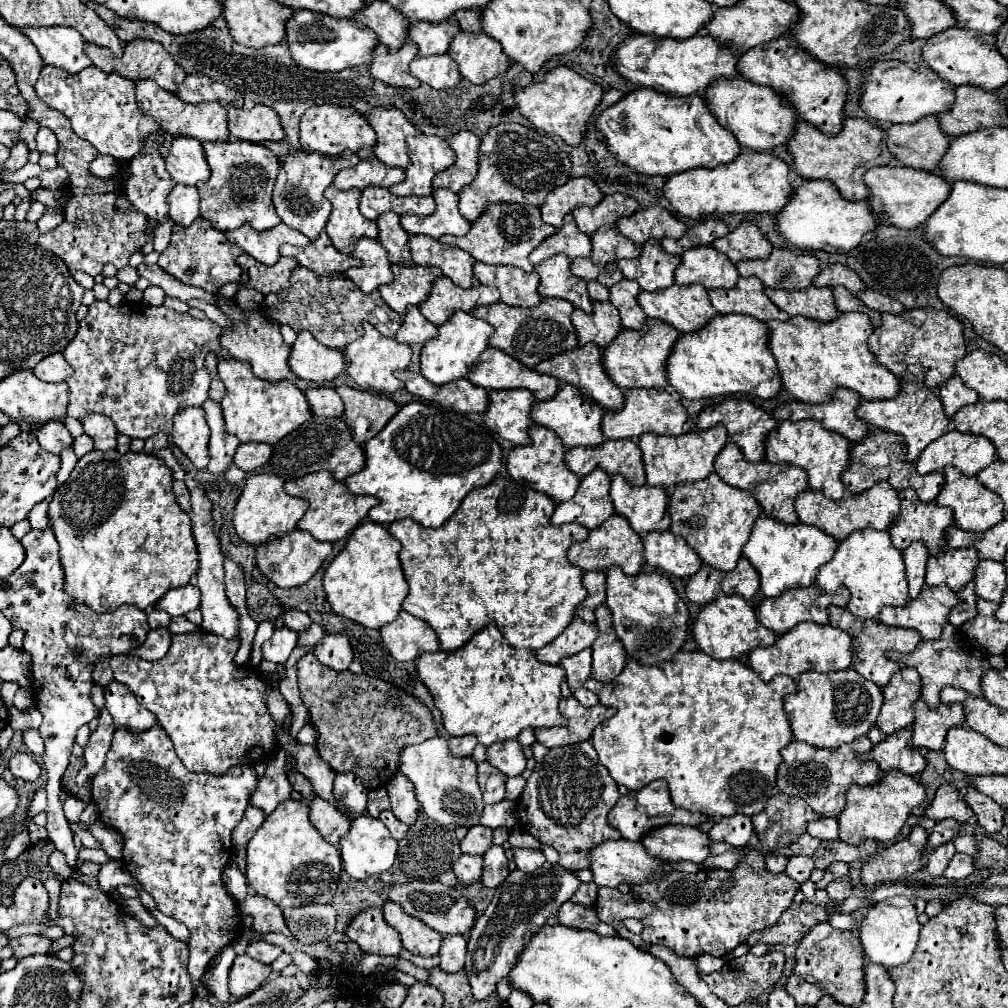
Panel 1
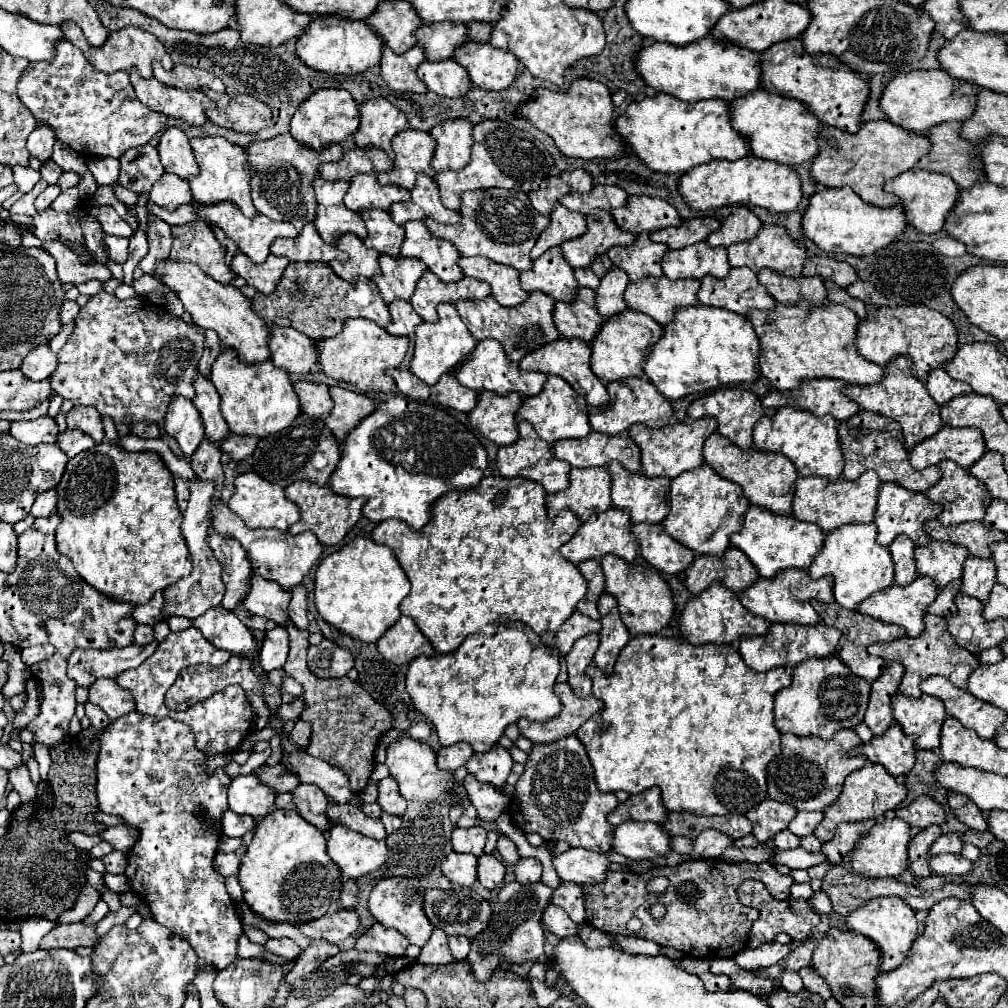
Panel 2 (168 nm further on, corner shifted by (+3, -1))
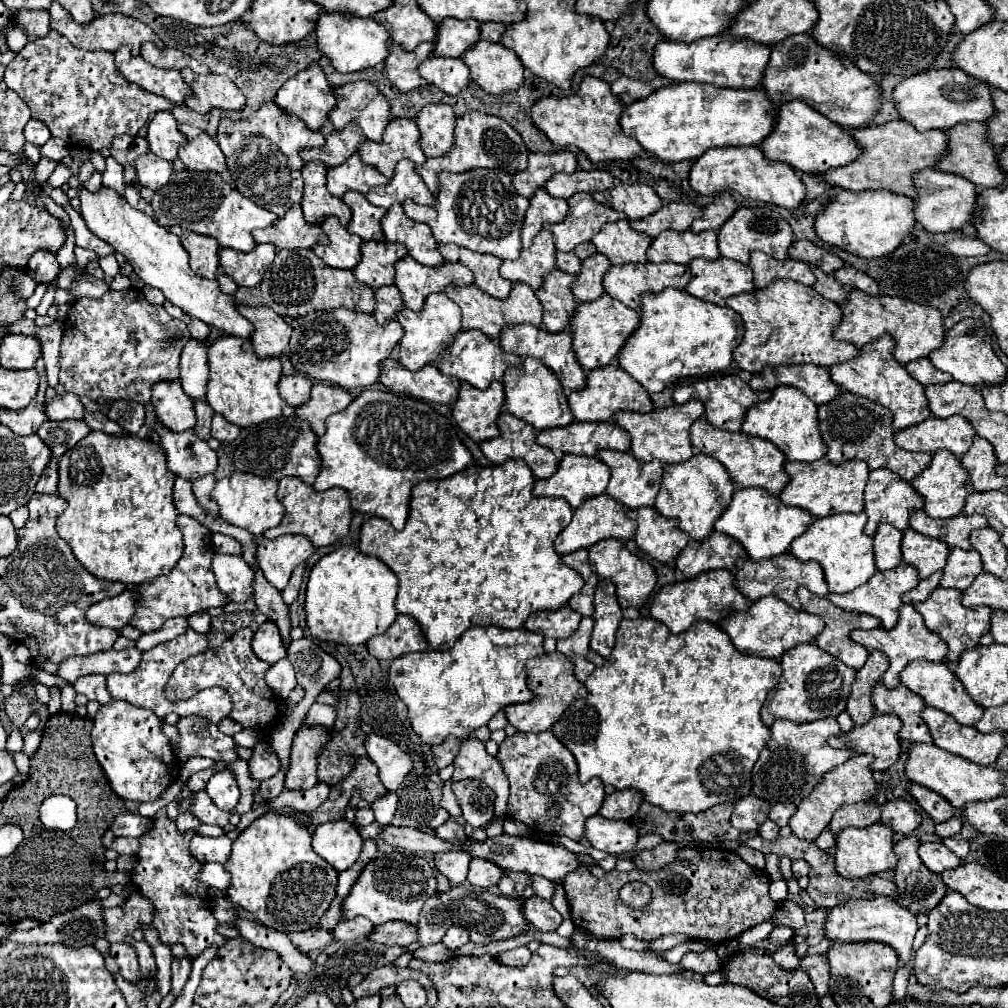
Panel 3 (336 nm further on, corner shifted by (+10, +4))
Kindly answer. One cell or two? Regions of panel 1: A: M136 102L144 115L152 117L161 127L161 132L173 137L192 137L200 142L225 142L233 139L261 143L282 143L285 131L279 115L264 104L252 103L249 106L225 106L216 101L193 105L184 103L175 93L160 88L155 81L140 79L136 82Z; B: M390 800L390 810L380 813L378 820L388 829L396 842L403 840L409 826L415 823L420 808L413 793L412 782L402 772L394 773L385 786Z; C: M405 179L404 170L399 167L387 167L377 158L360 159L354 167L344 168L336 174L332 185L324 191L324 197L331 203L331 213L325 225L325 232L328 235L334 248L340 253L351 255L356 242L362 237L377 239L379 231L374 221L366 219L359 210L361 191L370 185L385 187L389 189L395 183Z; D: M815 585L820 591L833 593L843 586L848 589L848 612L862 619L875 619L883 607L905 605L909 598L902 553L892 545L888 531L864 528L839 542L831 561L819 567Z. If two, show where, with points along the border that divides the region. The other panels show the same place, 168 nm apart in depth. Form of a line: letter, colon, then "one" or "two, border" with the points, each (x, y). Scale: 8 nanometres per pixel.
A: two, border (227, 106), (226, 125), (228, 134), (231, 137)
B: two, border (391, 810), (395, 816), (409, 825)
C: two, border (332, 185), (341, 190), (357, 188), (360, 192)
D: one

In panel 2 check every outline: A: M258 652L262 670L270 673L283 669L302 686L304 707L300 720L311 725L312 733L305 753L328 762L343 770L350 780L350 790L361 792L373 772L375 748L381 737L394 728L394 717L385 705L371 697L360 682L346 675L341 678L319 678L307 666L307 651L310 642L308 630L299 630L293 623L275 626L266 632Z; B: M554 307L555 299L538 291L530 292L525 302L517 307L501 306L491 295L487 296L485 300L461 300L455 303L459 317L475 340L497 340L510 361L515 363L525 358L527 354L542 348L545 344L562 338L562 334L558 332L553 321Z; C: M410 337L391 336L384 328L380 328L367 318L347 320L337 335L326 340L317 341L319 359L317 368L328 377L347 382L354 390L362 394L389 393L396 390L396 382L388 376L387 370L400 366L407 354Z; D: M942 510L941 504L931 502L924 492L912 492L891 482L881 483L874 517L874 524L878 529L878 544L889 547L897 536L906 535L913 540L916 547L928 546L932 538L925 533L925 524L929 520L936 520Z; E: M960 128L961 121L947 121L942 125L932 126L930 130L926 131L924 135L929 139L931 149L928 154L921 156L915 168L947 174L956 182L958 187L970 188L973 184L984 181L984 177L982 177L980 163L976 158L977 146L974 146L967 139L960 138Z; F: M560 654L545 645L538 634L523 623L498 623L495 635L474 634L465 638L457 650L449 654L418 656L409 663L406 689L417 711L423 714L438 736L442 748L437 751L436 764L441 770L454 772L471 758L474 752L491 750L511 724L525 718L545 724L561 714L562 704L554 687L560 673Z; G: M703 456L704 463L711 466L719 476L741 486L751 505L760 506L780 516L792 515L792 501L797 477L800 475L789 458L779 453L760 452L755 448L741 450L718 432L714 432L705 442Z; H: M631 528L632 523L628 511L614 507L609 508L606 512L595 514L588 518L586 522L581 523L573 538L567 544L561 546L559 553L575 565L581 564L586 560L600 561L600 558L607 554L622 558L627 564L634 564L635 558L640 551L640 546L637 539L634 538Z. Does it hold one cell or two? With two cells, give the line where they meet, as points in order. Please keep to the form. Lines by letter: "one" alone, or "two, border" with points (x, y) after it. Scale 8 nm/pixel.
A: two, border (283, 627), (288, 633), (289, 649), (282, 668)
B: one
C: one
D: one
E: one
F: two, border (443, 747), (456, 741), (465, 741), (473, 750)
G: one
H: one

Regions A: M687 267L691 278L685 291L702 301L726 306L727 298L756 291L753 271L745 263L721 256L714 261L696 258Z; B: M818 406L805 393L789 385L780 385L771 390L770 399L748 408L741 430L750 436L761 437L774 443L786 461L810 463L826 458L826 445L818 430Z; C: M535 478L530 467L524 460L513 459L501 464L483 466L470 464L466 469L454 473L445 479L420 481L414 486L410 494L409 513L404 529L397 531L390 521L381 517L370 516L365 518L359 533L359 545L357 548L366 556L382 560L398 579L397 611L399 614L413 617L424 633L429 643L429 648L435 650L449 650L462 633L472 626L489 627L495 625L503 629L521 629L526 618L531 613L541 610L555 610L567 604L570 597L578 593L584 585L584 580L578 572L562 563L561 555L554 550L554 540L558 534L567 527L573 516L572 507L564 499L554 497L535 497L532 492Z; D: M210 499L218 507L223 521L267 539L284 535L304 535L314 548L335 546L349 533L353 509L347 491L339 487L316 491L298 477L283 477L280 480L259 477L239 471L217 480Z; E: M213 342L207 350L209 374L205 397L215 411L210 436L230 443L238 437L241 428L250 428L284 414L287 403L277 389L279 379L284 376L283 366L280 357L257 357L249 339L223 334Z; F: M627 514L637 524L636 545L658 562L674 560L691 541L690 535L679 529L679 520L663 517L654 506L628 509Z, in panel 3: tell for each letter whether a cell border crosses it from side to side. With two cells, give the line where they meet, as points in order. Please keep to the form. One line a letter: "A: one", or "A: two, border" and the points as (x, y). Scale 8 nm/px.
A: one
B: one
C: one
D: two, border (279, 480), (275, 496), (283, 506), (284, 512), (279, 522), (268, 528), (262, 535)
E: two, border (214, 412), (219, 412), (226, 419), (241, 427)
F: one

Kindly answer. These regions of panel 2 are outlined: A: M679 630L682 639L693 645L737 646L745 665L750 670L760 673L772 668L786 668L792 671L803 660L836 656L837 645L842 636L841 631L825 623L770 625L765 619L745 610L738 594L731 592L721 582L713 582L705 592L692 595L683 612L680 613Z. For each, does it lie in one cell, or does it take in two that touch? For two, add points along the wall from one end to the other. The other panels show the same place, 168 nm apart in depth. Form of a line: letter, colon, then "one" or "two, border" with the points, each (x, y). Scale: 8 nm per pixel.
A: two, border (770, 625), (762, 635), (744, 637), (737, 645)

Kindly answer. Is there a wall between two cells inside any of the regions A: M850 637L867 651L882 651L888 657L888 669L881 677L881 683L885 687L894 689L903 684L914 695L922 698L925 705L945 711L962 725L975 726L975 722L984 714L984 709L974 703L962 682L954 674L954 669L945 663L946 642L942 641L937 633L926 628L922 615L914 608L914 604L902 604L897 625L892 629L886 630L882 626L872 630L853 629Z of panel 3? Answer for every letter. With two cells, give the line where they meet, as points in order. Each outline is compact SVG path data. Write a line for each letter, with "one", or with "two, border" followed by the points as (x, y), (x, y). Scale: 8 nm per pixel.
A: two, border (944, 662), (922, 658), (913, 659), (899, 673), (900, 683)

